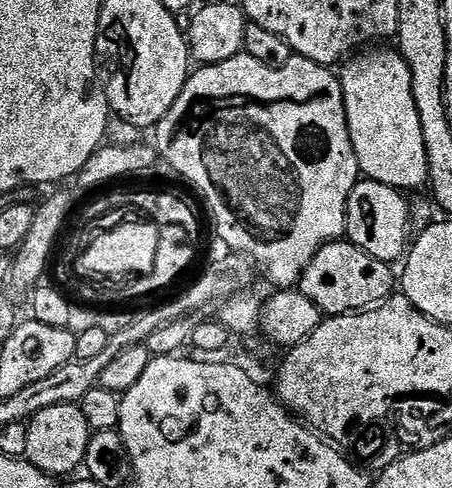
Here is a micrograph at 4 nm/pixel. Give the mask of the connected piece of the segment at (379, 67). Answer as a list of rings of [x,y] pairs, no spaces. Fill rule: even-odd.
[[[376,47],[356,55],[361,57],[353,56],[343,66],[344,73],[342,72],[340,77],[340,85],[344,88],[344,106],[354,155],[360,164],[361,174],[369,181],[386,183],[401,191],[425,188],[428,185],[426,139],[422,139],[422,123],[418,123],[418,107],[414,107],[410,67],[398,51],[392,50],[391,53],[388,49],[380,48],[384,47]]]

